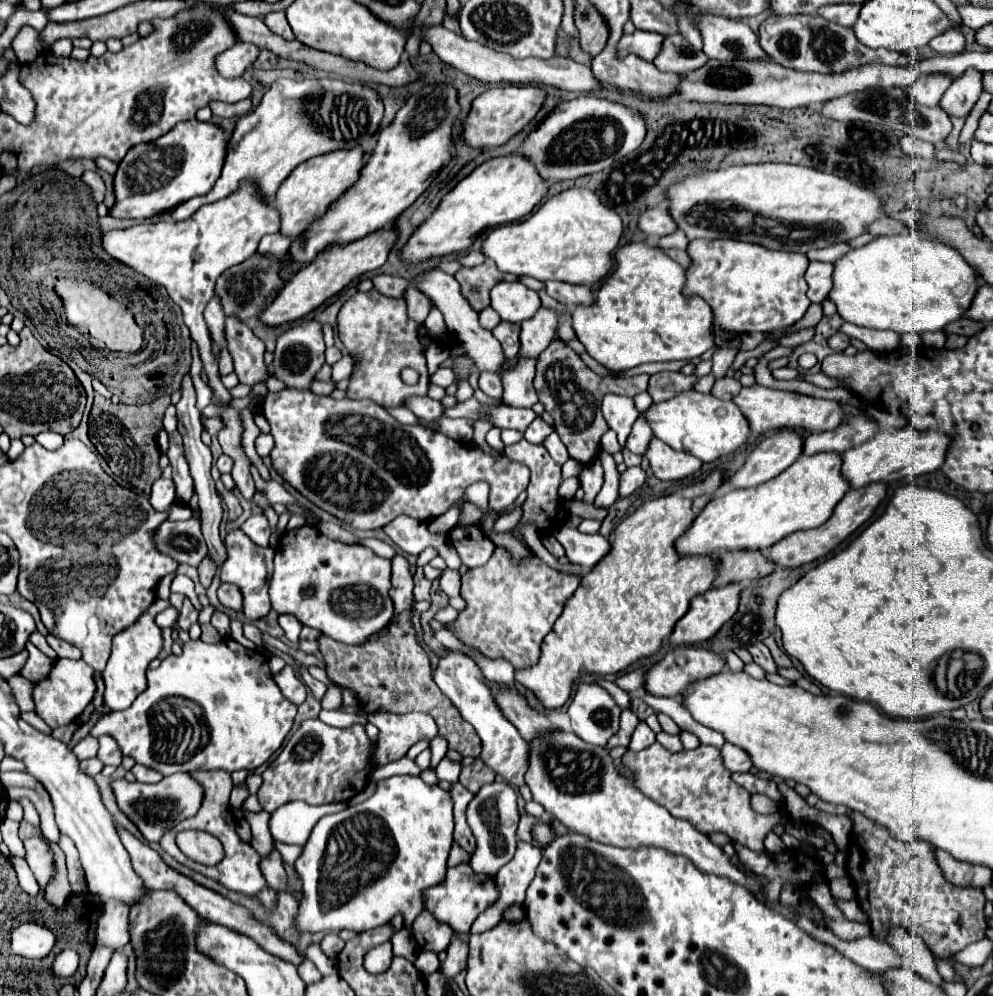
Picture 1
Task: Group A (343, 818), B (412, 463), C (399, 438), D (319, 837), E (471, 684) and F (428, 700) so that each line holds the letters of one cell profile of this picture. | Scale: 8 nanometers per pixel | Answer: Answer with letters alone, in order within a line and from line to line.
A D
B C
E
F

